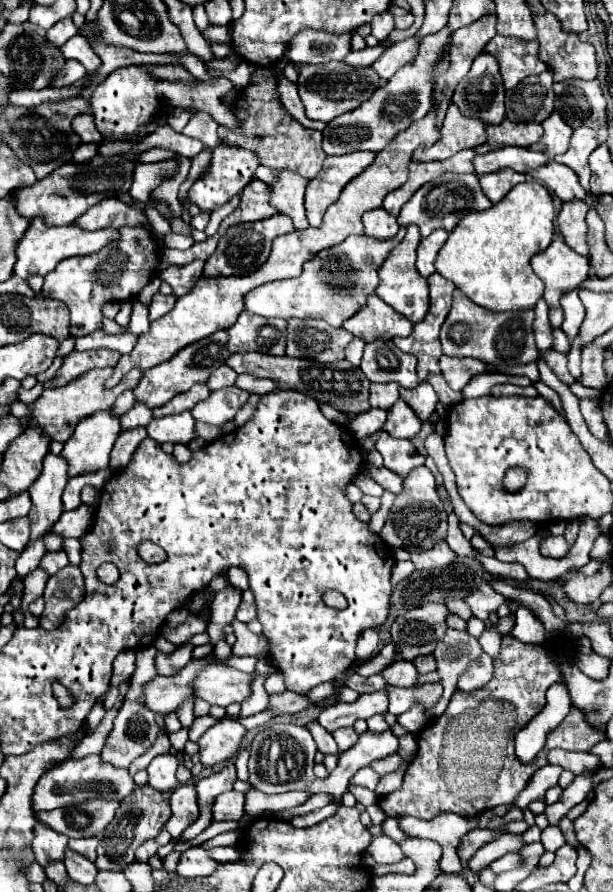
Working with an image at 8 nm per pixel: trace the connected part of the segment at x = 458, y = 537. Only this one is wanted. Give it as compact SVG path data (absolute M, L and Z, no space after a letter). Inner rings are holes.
M449 518L449 532L447 532L445 542L449 544L449 548L451 548L457 556L477 558L477 552L473 550L473 546L471 546L469 540L461 534L461 530L459 530L459 520L457 520L457 518Z

